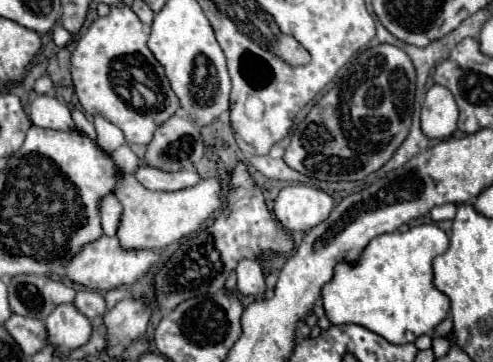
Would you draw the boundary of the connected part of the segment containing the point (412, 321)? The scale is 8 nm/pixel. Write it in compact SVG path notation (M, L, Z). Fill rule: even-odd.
M421 224L421 226L409 228L407 232L391 232L391 234L381 234L373 238L365 246L357 262L345 262L345 260L337 262L333 278L323 286L321 298L323 298L323 308L329 322L359 324L383 336L391 344L407 344L407 342L415 342L421 334L431 334L431 330L449 312L449 300L433 286L433 270L431 270L433 258L443 254L447 246L449 246L447 234L433 224Z

